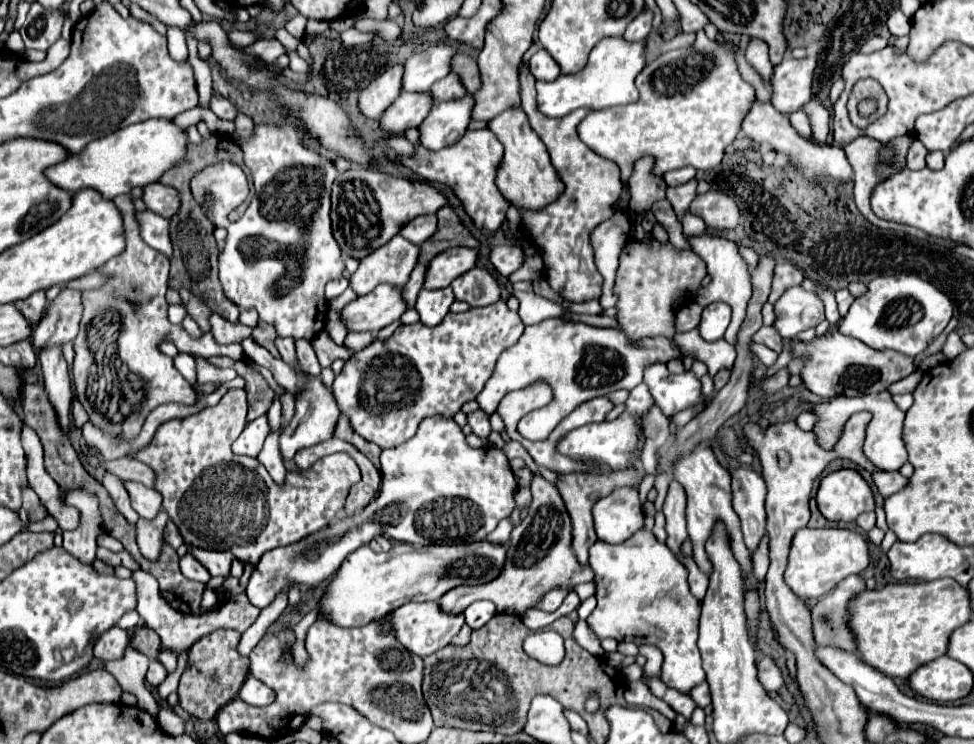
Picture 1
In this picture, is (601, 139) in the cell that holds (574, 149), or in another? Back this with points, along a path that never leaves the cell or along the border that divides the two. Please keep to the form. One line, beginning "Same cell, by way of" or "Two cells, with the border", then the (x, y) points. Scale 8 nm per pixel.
Two cells, with the border (591, 110), (591, 113), (588, 113), (586, 118), (582, 119), (582, 122), (578, 125), (578, 137), (598, 155), (615, 161), (619, 165), (621, 174)

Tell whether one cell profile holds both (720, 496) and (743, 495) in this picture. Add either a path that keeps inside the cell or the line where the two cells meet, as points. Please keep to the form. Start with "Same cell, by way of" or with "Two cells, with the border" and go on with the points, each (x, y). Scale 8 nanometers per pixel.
Two cells, with the border (729, 470), (733, 508), (740, 518), (743, 540), (751, 554)

